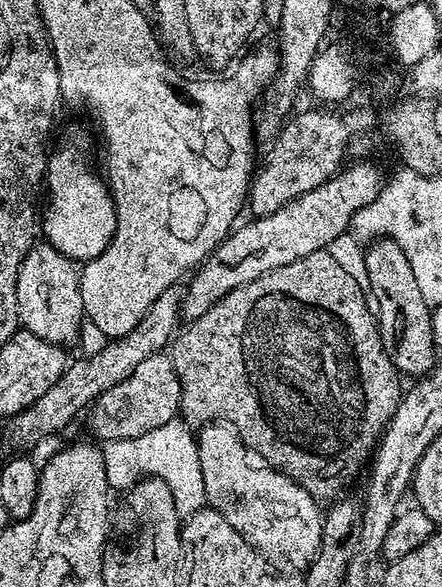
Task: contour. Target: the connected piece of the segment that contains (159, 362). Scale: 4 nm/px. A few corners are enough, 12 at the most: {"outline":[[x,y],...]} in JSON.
{"outline":[[170,354],[145,357],[91,404],[96,440],[139,438],[179,415]]}

